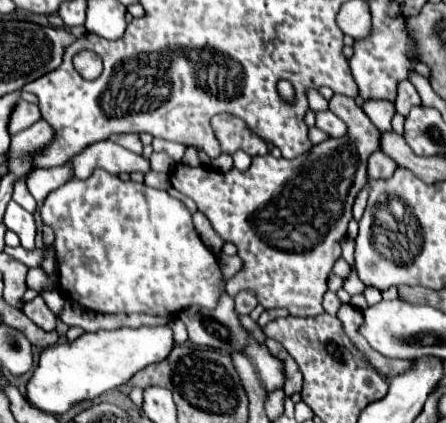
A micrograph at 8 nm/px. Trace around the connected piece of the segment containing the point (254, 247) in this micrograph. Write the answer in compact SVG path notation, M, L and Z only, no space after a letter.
M333 95L329 109L349 127L347 137L331 137L329 141L315 145L303 157L291 161L283 157L275 159L273 155L253 157L251 167L245 173L235 167L227 173L221 173L209 165L189 167L177 163L173 167L169 177L171 185L197 203L197 209L207 215L213 229L223 237L223 241L231 241L237 247L237 255L243 259L245 267L227 281L227 293L231 297L243 289L253 289L265 309L285 307L295 317L313 317L323 313L321 301L327 291L327 277L333 263L341 257L339 243L347 233L347 223L353 217L353 201L361 187L367 183L367 159L373 151L379 149L379 129L369 121L369 117L361 107L355 105L351 97Z

